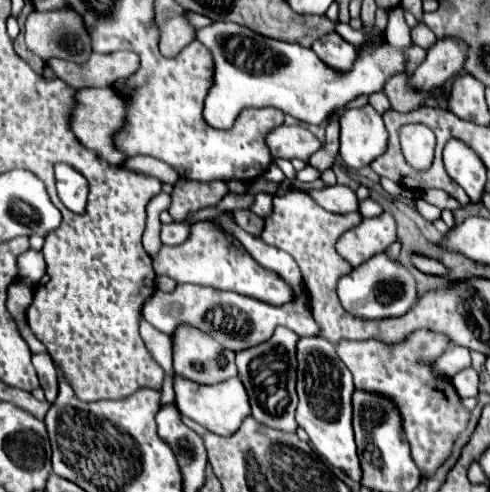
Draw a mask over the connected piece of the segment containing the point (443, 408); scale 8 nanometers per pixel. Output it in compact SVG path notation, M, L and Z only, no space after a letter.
M428 330L414 332L414 336L410 336L404 344L398 344L396 348L378 344L378 340L342 340L336 344L338 356L352 372L356 388L386 394L390 400L396 402L404 418L404 432L410 442L412 458L426 476L434 474L434 470L446 460L456 436L466 428L470 418L470 412L460 406L460 396L456 394L452 382L444 376L436 376L430 370L430 364L446 348L448 338L436 336L436 332Z

